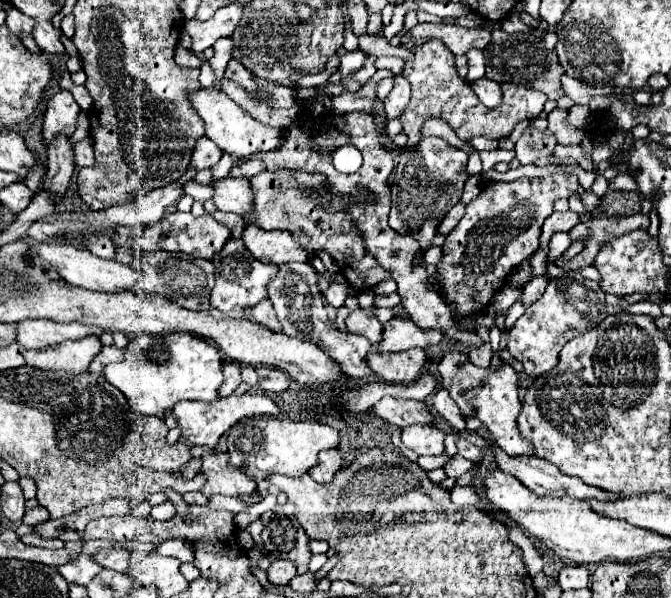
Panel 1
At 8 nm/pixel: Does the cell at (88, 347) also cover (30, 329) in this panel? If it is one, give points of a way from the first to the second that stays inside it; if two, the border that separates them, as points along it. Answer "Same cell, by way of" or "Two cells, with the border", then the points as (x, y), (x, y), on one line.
Two cells, with the border (27, 350), (41, 350), (44, 348), (49, 348), (50, 346), (61, 344), (66, 340), (80, 341), (82, 340), (82, 338), (98, 337)

